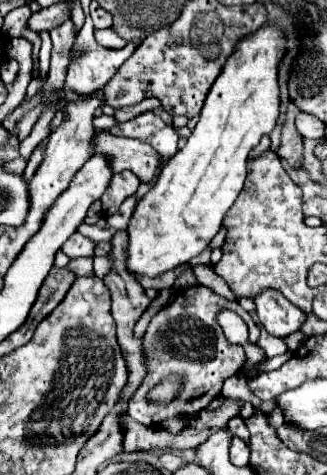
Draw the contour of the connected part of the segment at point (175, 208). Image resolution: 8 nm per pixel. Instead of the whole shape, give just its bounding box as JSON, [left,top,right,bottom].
[127,26,285,278]

